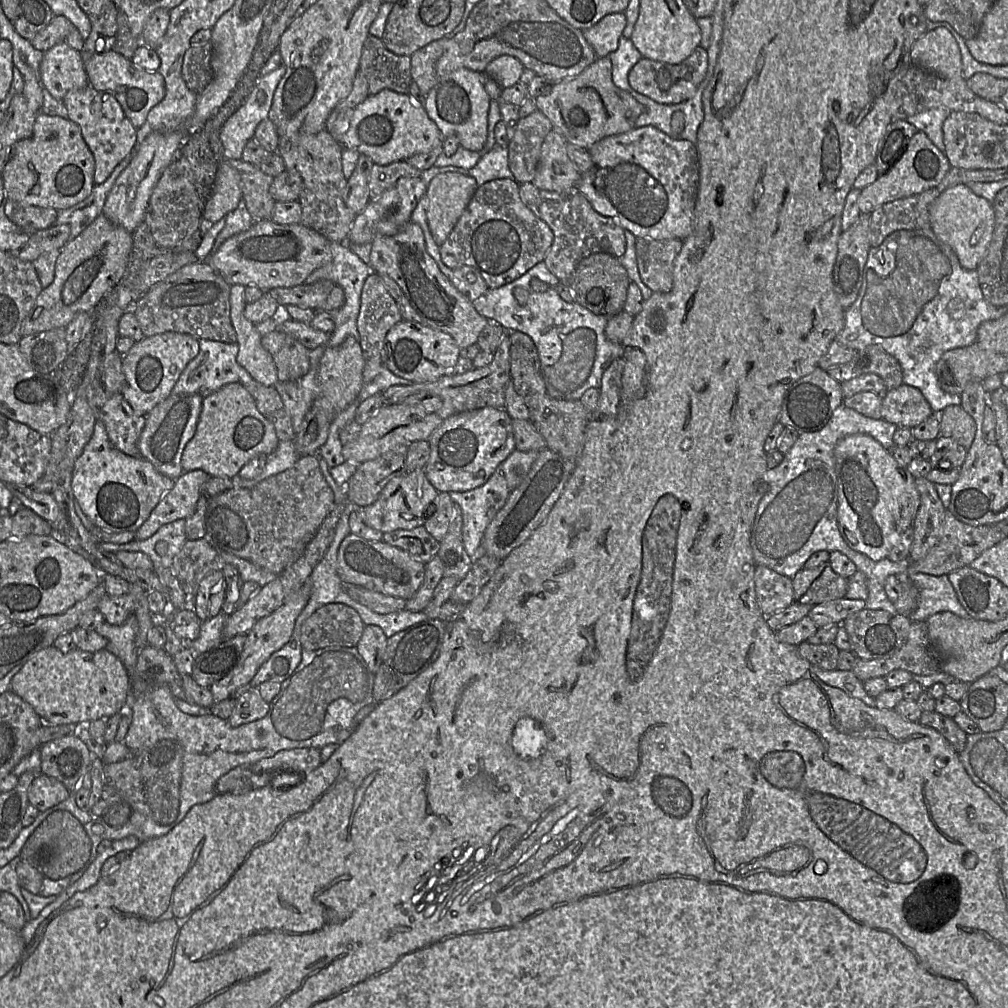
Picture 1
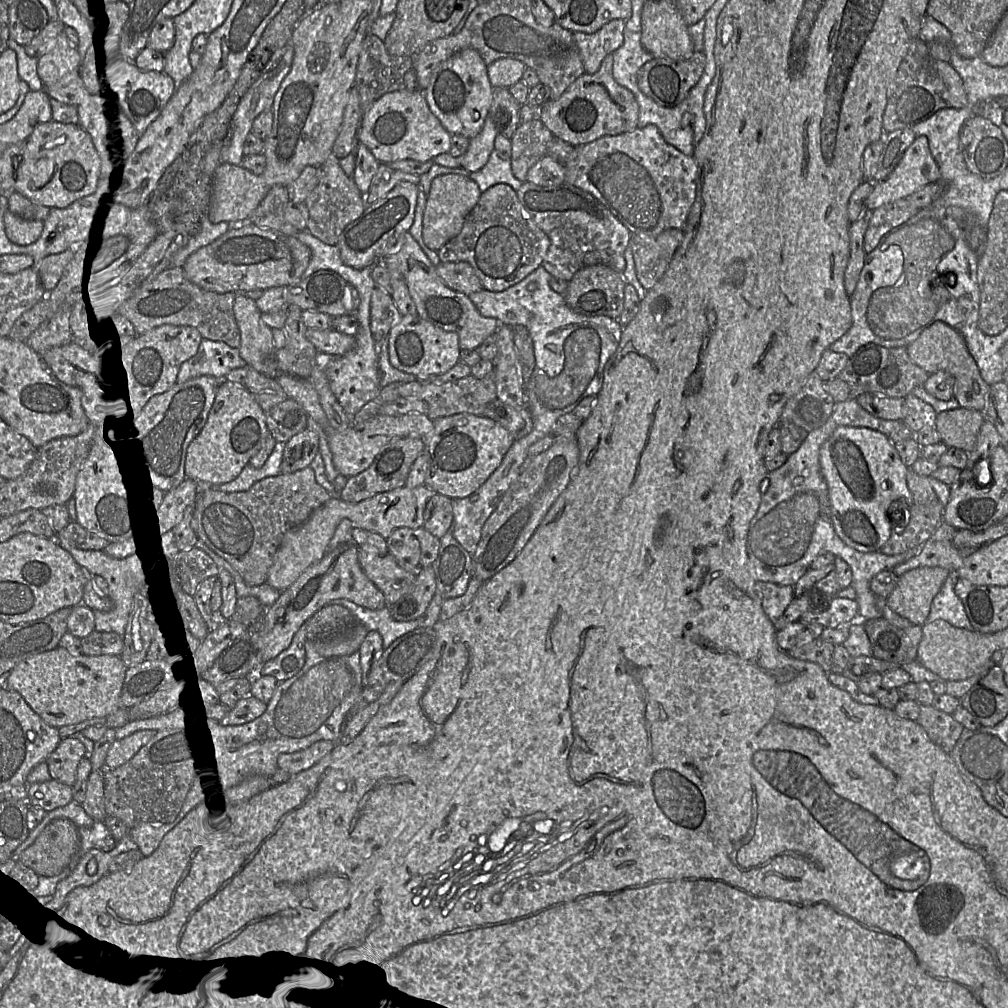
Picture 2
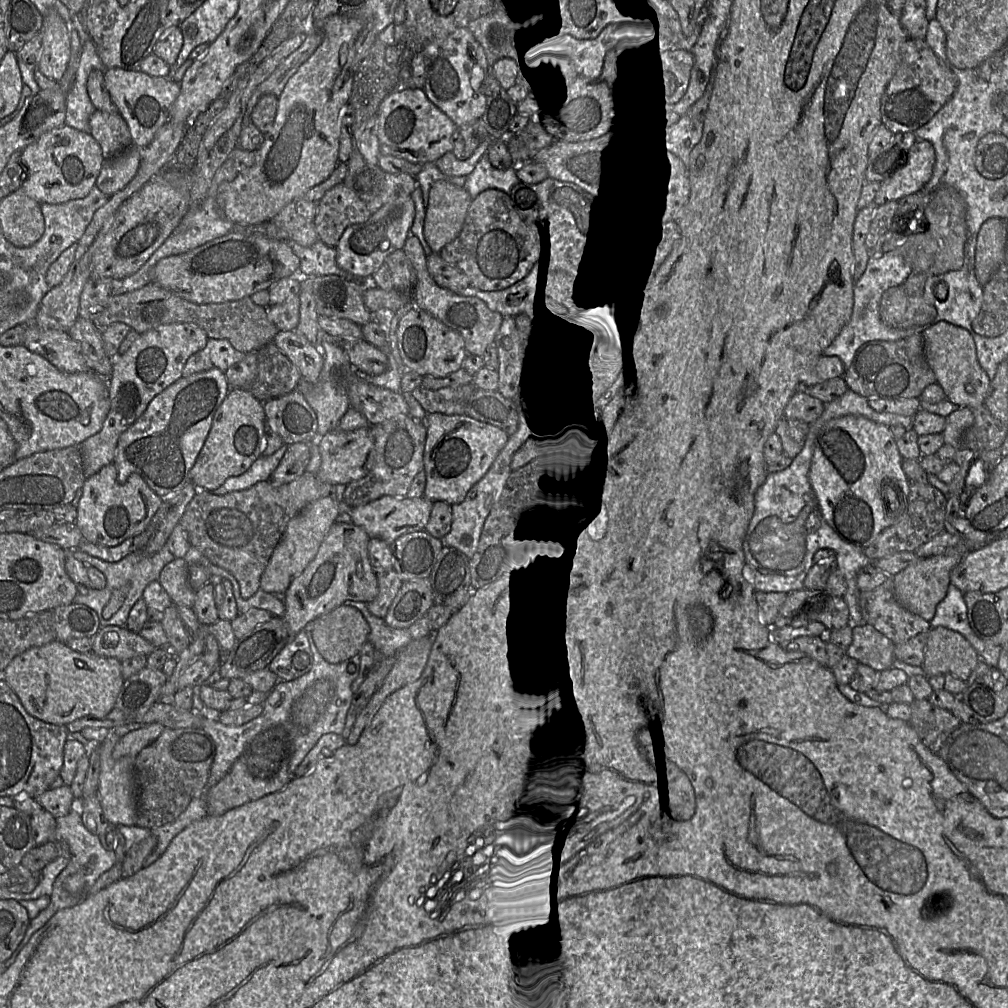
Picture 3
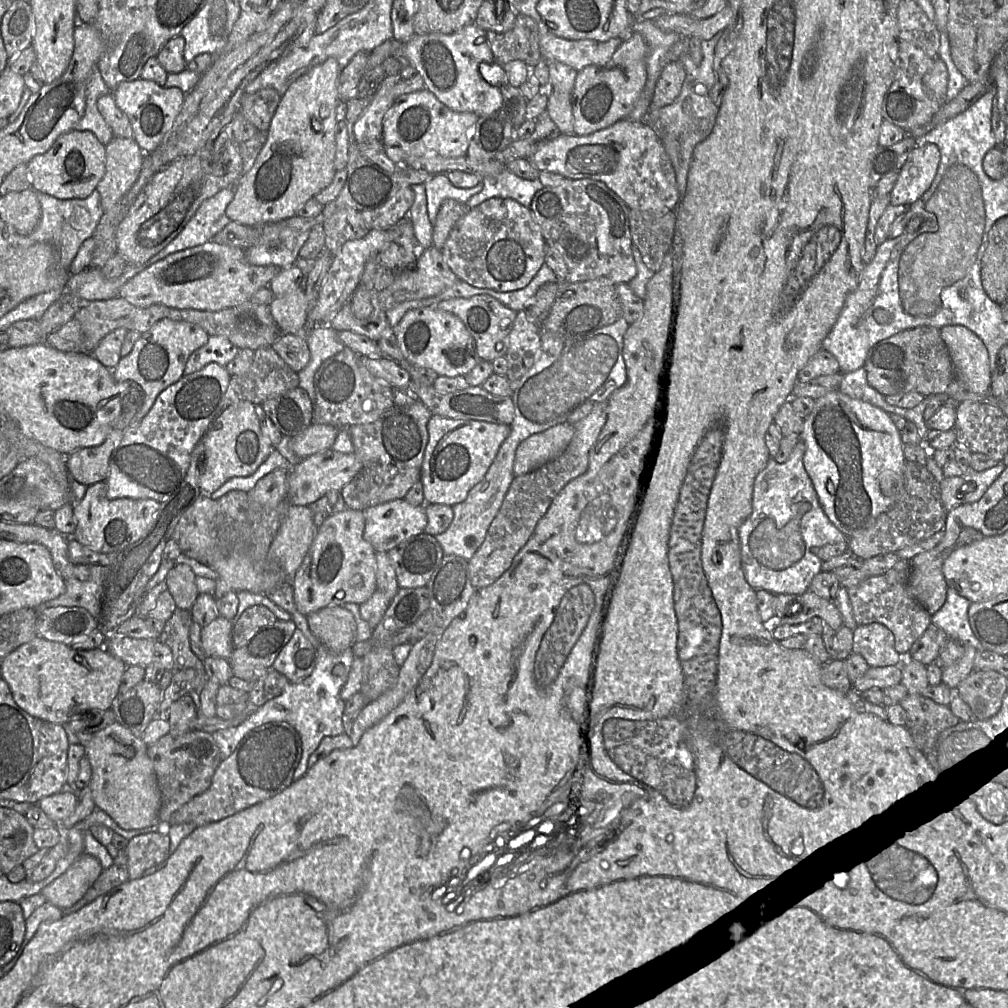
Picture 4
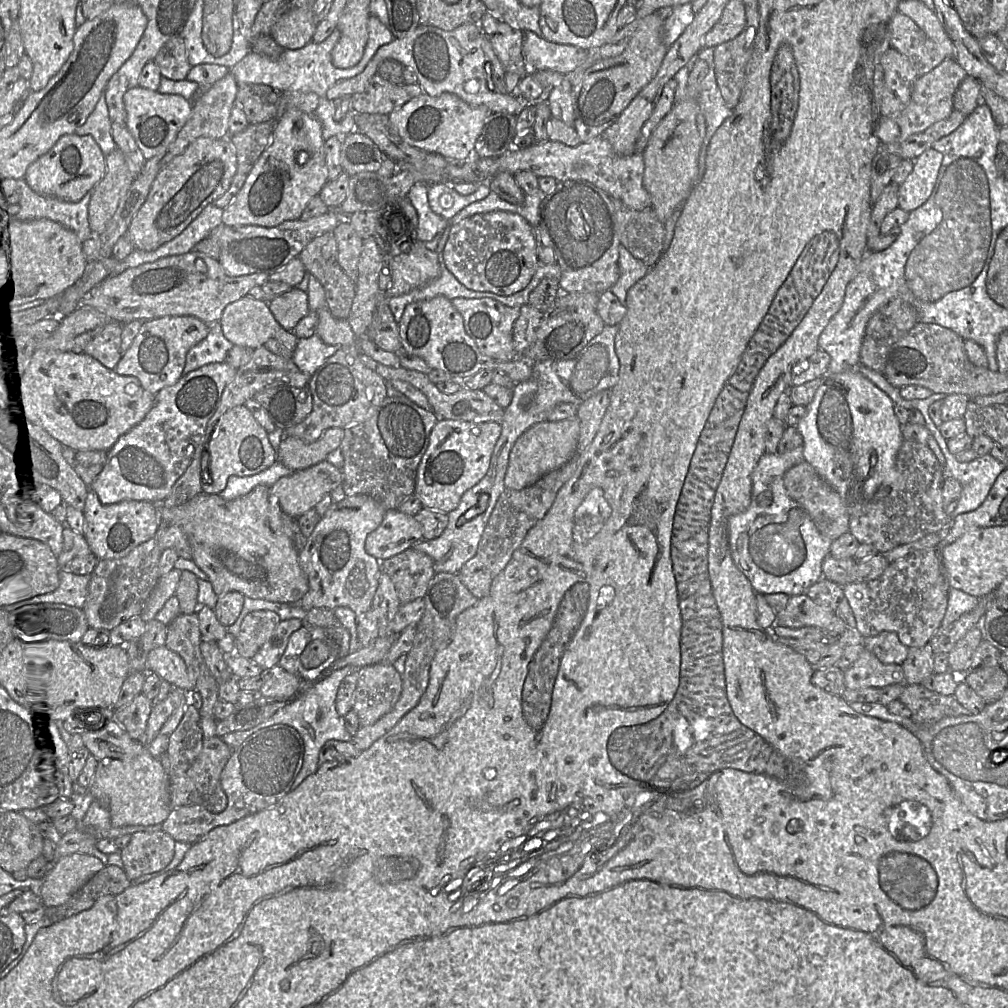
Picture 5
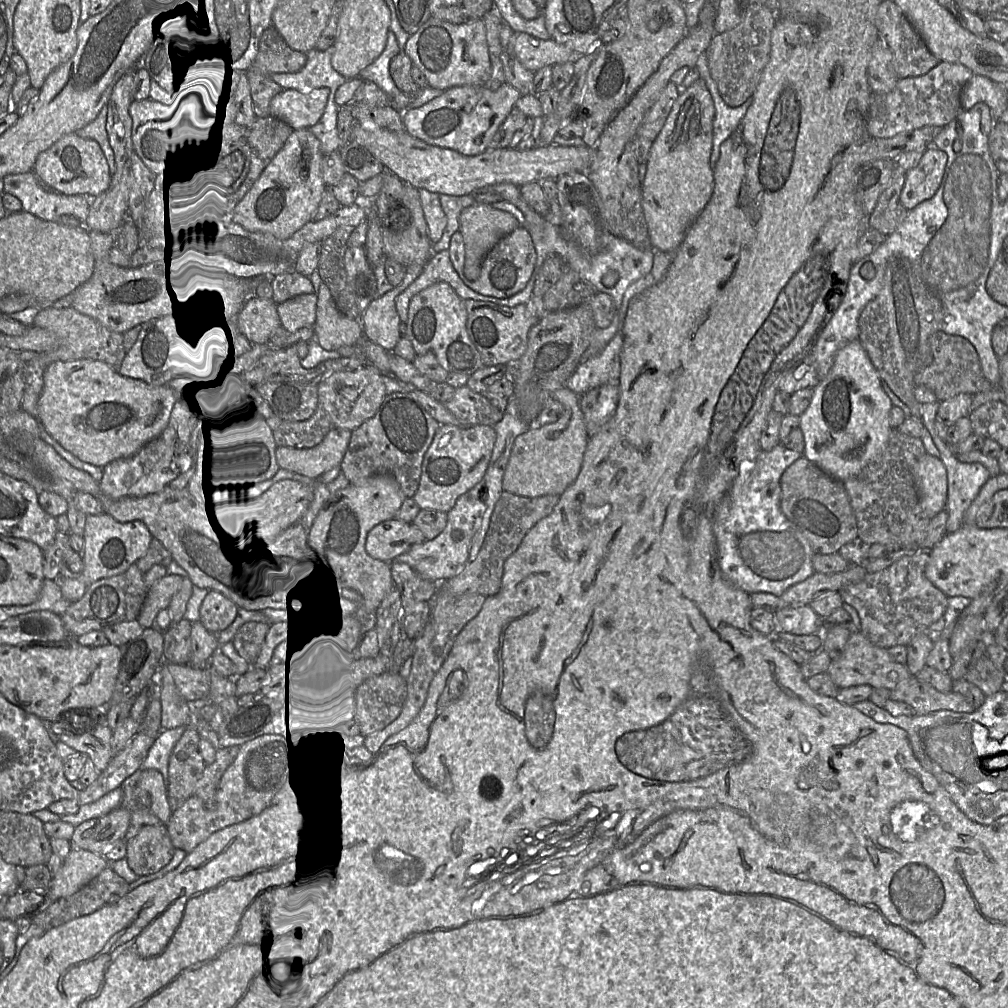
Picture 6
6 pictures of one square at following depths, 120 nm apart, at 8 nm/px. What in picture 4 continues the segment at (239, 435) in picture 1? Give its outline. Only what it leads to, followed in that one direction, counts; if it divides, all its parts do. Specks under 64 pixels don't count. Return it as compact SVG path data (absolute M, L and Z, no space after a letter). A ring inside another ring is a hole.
M240 401L223 409L203 437L204 462L200 467L199 487L202 493L212 494L232 477L253 474L275 449L263 435L256 405Z

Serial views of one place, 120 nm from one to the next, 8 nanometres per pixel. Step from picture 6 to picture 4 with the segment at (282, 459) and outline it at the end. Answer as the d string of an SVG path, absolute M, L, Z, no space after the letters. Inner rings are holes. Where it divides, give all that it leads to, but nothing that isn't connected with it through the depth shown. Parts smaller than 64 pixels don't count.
M312 423L304 431L291 437L292 449L300 460L305 459L332 448L338 433L339 428L335 426Z

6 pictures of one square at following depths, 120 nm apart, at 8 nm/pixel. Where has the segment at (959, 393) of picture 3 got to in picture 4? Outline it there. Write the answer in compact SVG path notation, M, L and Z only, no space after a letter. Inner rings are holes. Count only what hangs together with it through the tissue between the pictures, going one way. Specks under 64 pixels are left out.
M961 325L944 326L939 333L949 351L959 383L970 392L988 394L992 373L987 349L981 339Z

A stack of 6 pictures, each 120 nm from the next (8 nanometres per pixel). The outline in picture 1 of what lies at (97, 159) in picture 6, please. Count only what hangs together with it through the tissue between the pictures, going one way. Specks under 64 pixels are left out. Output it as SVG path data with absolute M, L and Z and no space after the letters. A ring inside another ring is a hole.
M37 113L31 137L17 141L2 170L5 198L21 204L67 209L87 198L94 187L95 160L79 126L69 118Z

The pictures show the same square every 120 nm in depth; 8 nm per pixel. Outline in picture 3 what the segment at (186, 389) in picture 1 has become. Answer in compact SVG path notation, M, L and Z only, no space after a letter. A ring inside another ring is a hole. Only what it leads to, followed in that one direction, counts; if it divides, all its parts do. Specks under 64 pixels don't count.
M208 338L205 347L188 358L182 376L186 377L211 368L218 368L225 372L244 356L245 353L236 350L227 339Z

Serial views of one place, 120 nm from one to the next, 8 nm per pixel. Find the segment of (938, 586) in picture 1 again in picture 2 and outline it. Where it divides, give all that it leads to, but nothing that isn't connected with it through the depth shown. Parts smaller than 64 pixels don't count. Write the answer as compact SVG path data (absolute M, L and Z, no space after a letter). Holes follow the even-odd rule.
M950 574L932 600L927 622L942 619L951 625L973 631L963 603L954 591L956 575Z

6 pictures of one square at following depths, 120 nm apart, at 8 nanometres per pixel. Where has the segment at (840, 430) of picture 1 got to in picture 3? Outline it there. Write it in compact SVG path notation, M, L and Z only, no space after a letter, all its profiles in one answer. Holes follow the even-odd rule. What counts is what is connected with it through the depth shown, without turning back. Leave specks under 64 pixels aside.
M850 389L839 398L827 403L822 415L815 422L810 424L810 431L801 452L793 458L792 463L786 469L768 473L766 480L755 493L755 511L744 538L745 572L756 591L785 592L788 594L795 590L804 589L804 580L815 563L814 554L816 551L822 548L833 549L836 552L837 568L843 573L847 586L843 598L848 605L851 622L852 624L862 624L865 622L863 622L859 606L860 591L857 587L857 575L863 567L872 561L865 555L861 547L843 540L825 521L809 480L809 470L814 454L815 439L820 428L827 421L846 415L863 416L886 426L900 424L905 427L912 427L913 420L913 416L878 412L870 407L867 398Z

